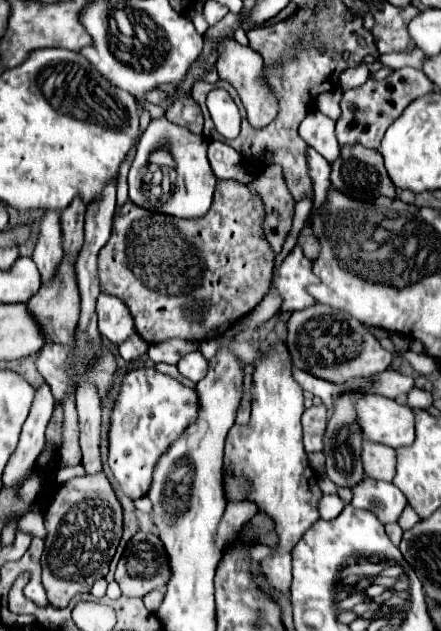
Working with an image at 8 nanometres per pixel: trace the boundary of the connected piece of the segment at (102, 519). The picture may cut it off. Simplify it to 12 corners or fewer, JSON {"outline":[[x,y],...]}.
{"outline":[[106,474],[46,510],[42,584],[56,608],[108,574],[122,506]]}

